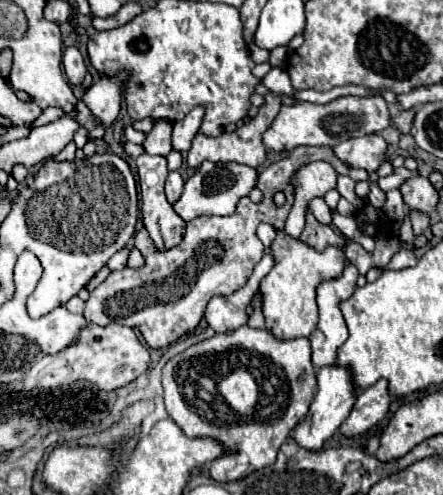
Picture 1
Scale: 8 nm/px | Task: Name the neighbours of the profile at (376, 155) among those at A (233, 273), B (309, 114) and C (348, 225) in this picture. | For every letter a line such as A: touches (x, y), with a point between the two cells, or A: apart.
A: touches (338, 158)
B: touches (355, 137)
C: apart

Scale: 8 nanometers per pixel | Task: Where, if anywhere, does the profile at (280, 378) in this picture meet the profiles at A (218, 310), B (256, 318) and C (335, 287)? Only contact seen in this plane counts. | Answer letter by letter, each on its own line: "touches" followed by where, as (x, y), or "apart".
A: touches (232, 330)
B: touches (254, 328)
C: touches (311, 353)

